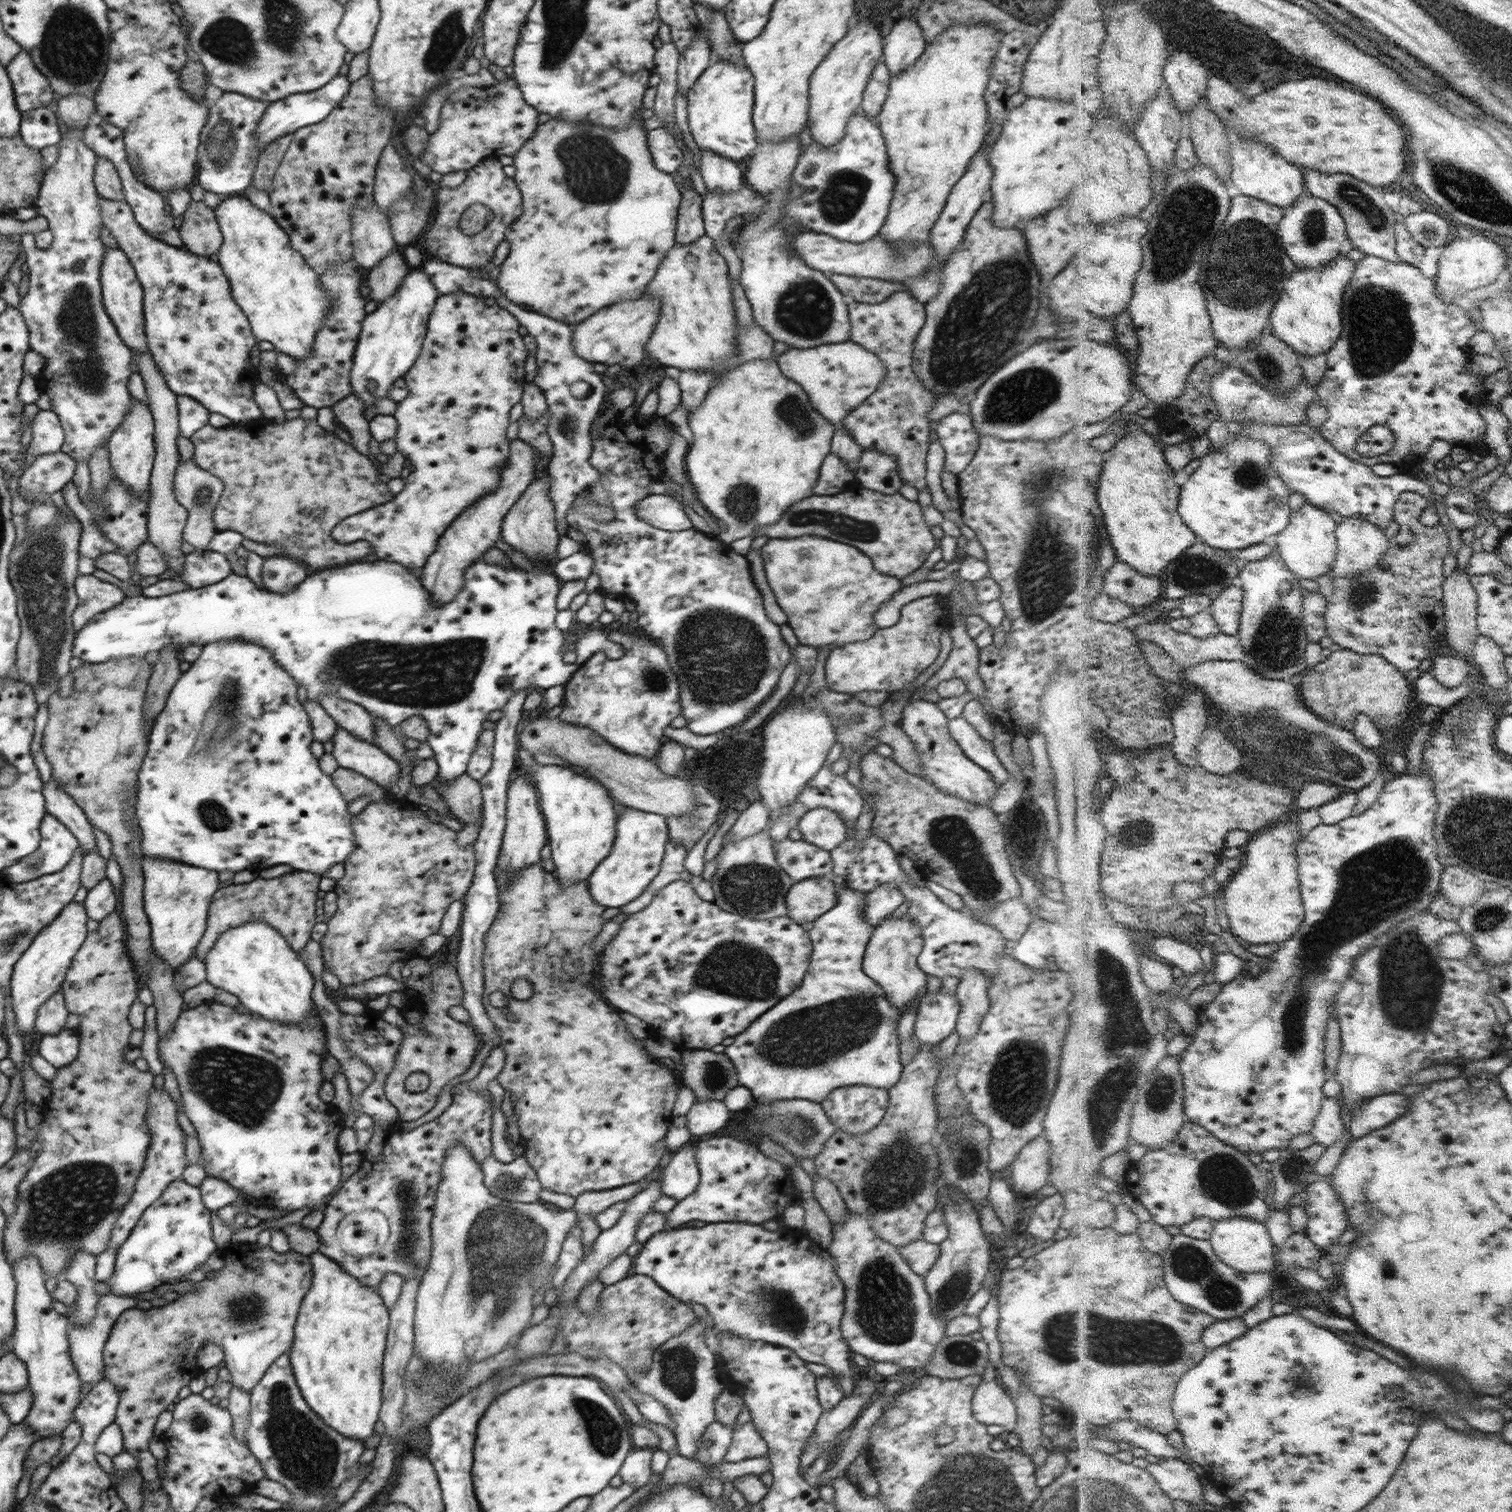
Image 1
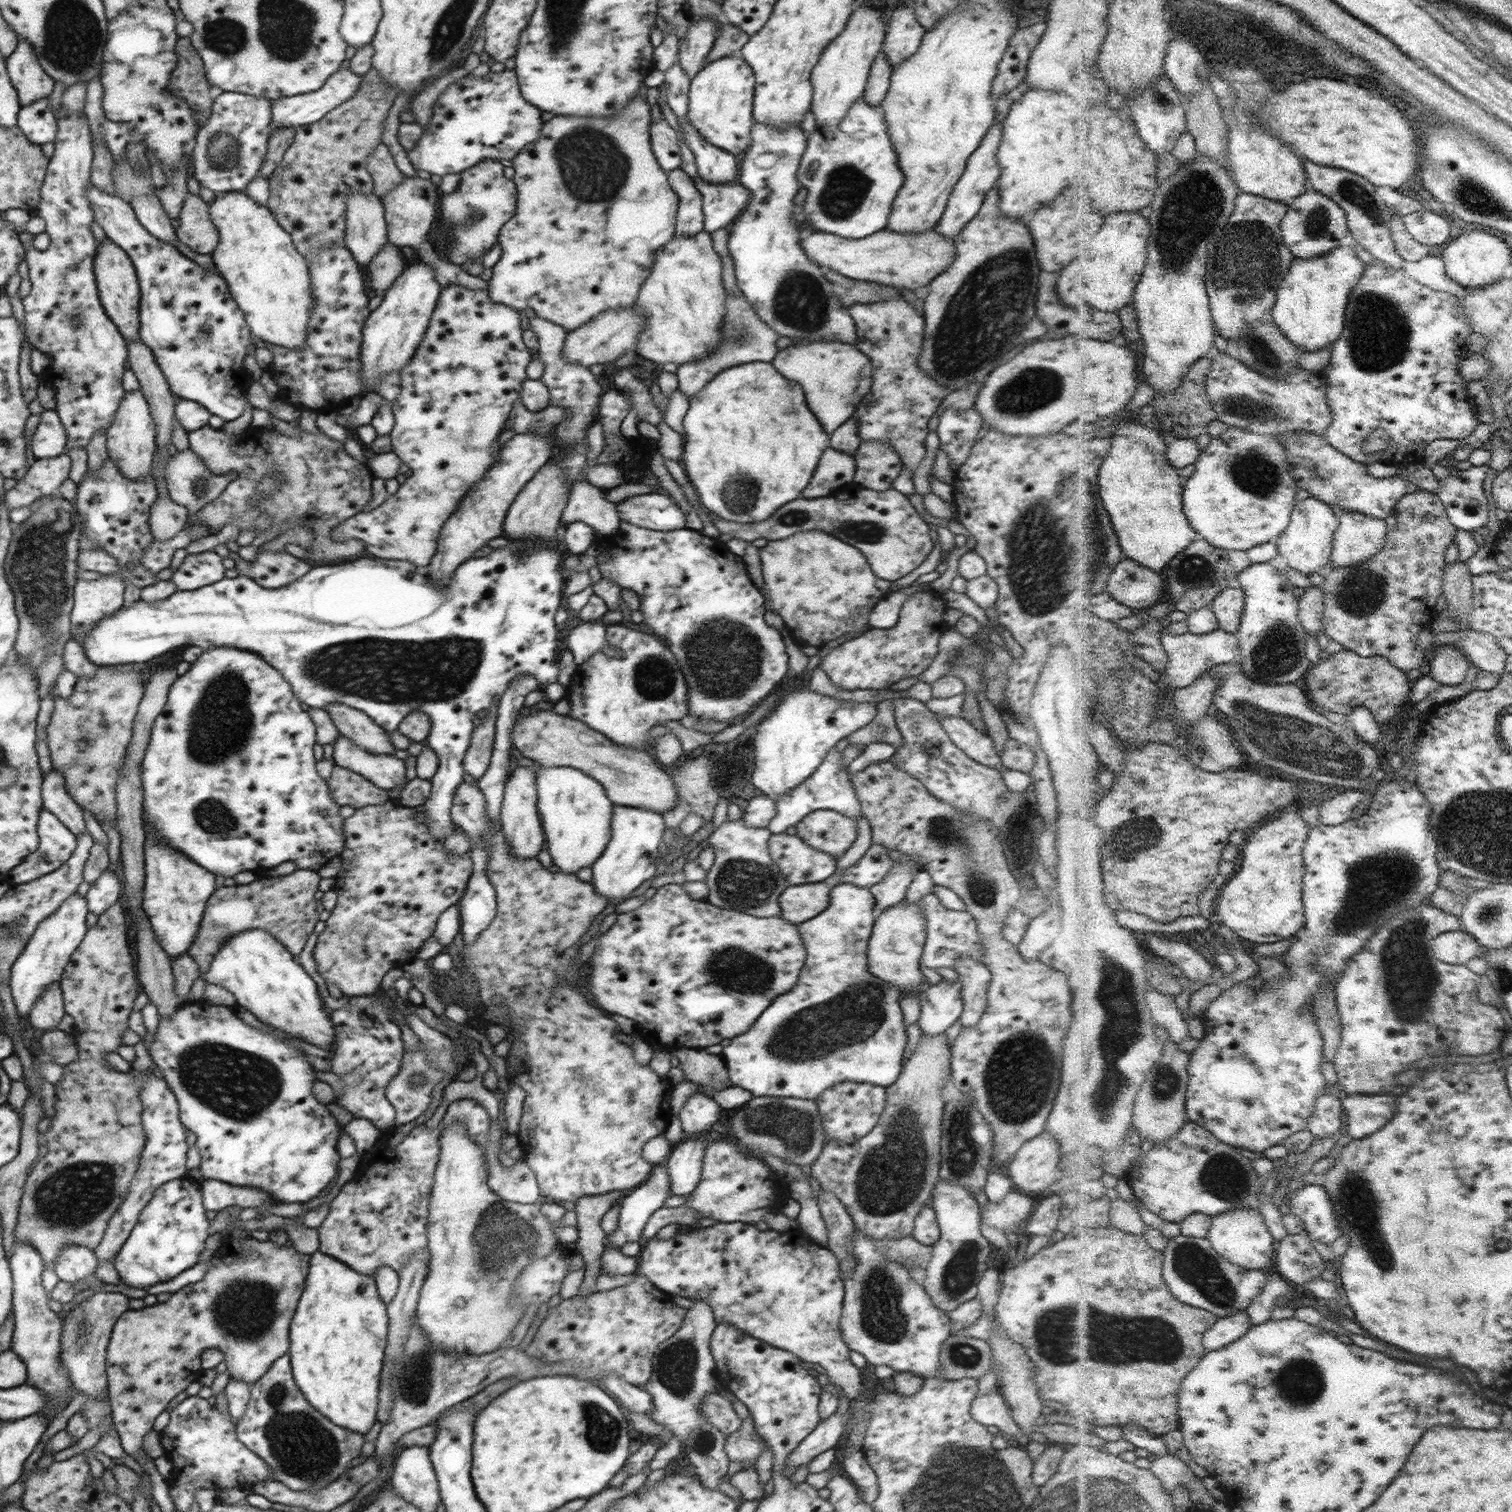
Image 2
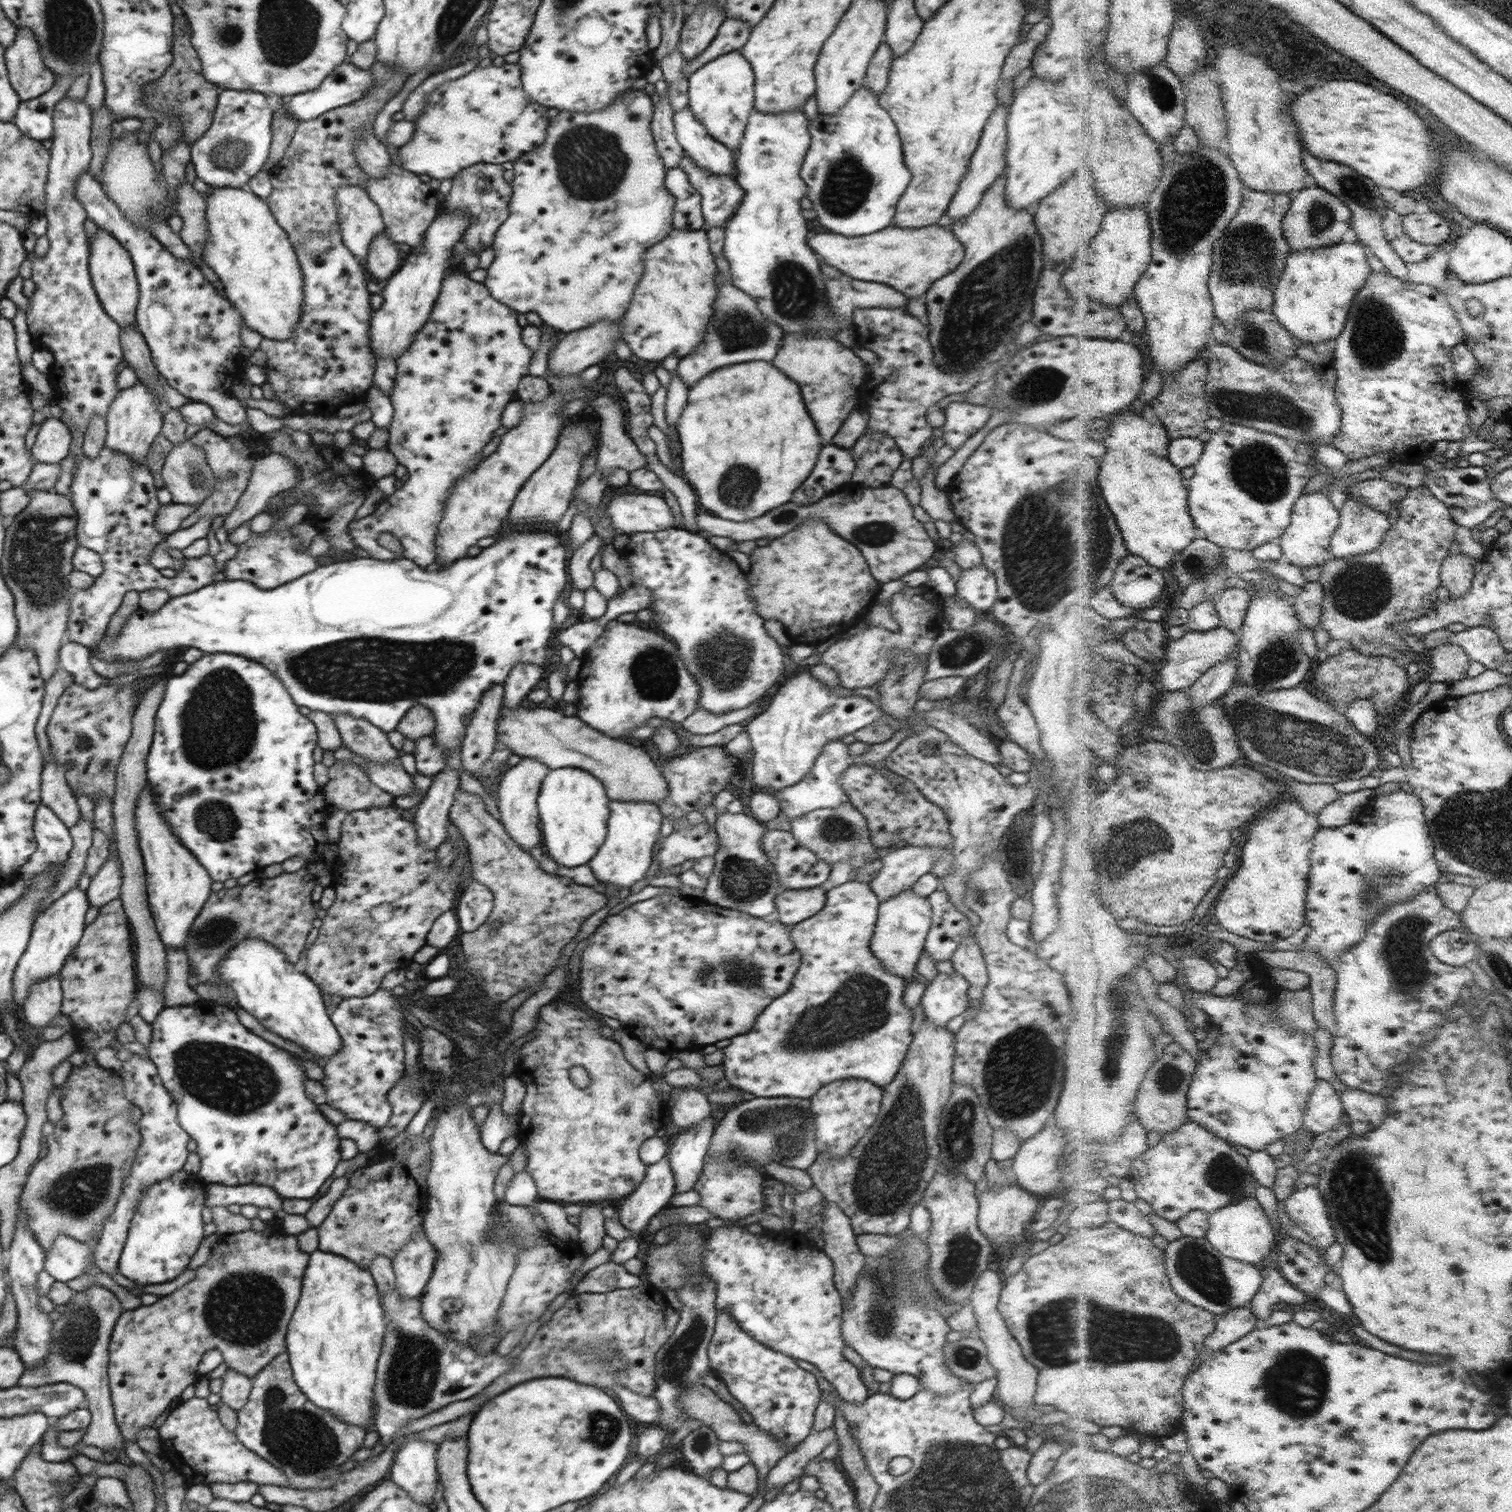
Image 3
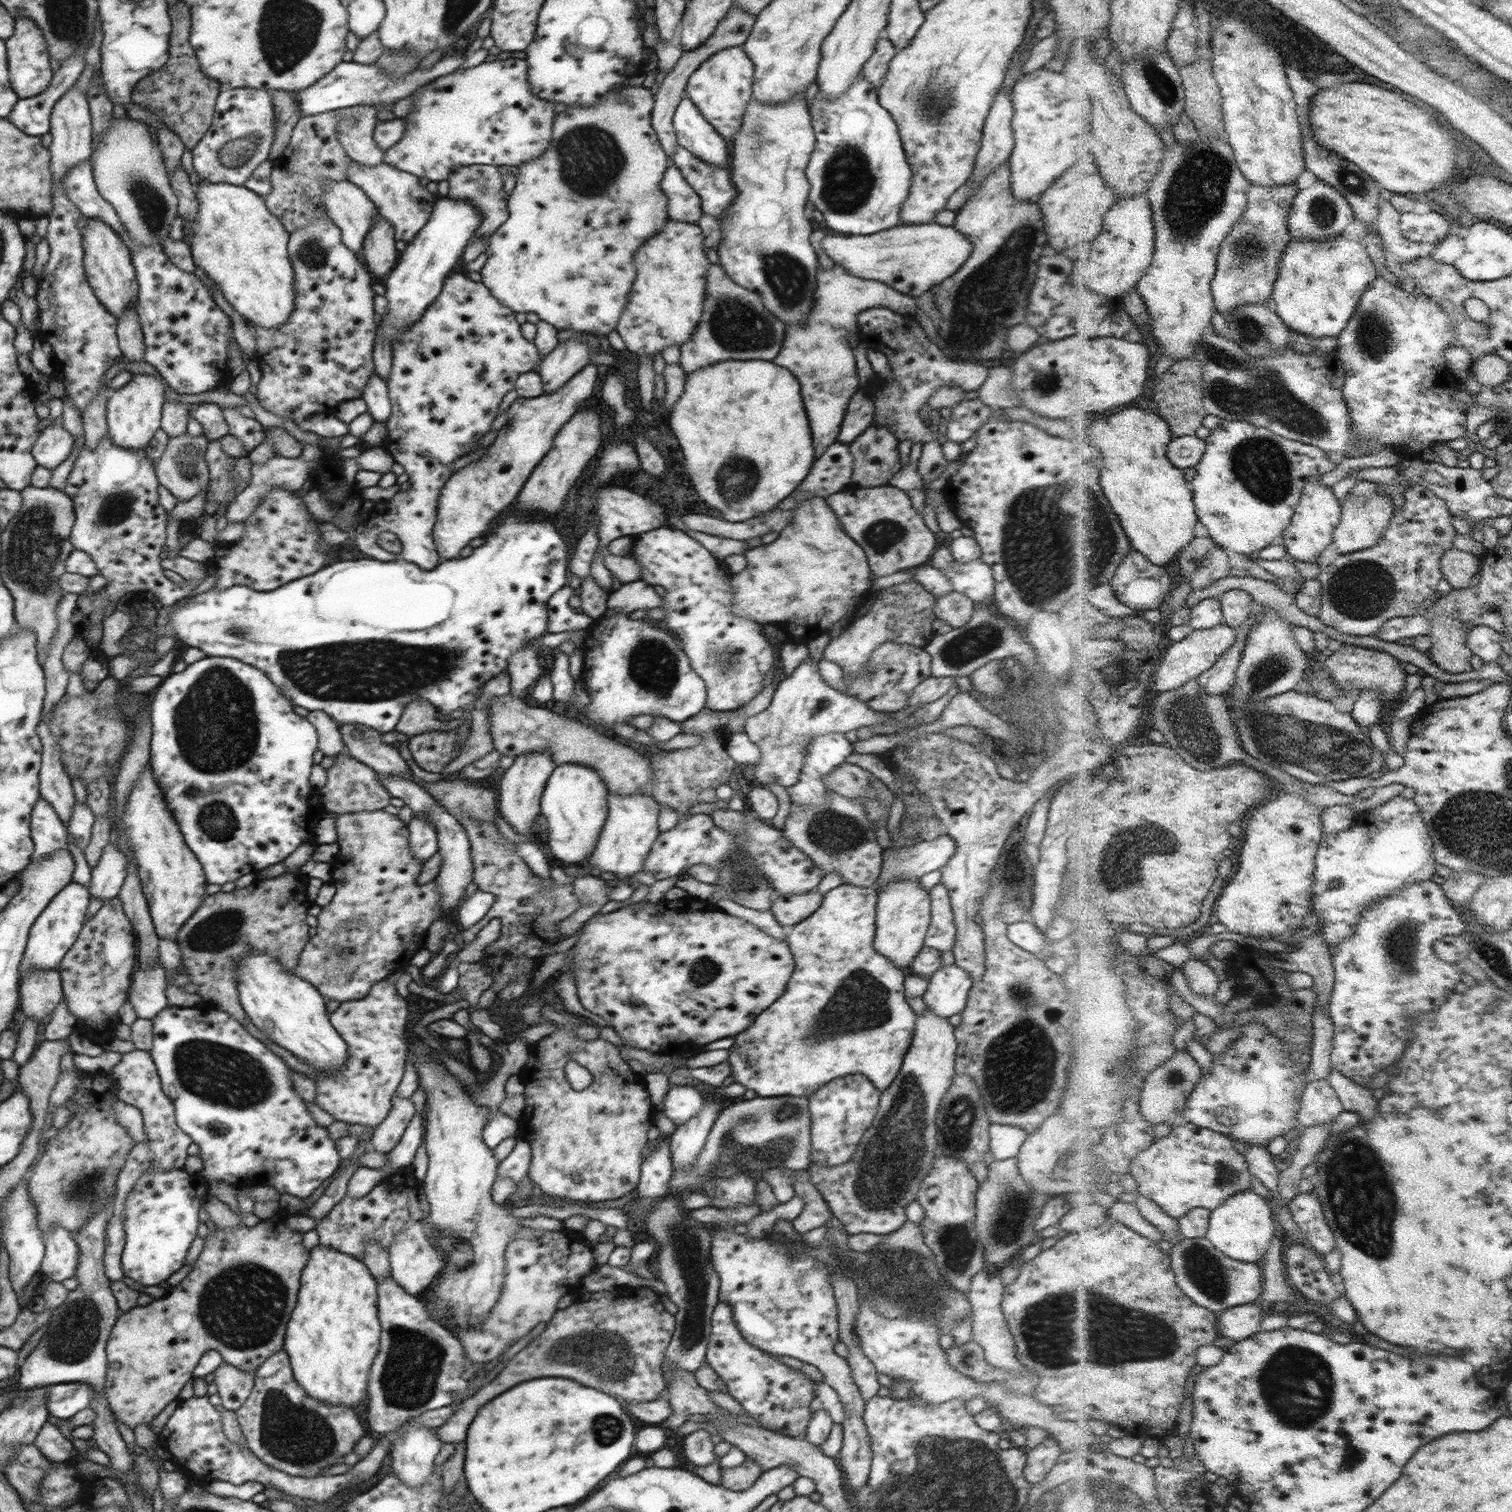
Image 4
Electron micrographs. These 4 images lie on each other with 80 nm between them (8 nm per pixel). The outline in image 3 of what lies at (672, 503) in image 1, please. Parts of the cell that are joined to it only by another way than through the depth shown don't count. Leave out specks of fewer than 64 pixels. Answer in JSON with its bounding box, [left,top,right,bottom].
[605,492,676,535]

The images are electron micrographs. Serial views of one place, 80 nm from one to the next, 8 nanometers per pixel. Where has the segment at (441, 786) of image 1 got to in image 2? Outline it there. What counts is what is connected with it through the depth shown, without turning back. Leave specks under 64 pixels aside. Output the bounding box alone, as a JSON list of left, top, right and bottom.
[451,781,674,1203]

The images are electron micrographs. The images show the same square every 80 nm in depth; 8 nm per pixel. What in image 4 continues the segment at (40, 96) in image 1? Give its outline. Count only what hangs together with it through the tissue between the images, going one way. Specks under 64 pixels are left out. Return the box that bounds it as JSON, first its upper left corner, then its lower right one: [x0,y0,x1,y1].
[5,17,53,99]

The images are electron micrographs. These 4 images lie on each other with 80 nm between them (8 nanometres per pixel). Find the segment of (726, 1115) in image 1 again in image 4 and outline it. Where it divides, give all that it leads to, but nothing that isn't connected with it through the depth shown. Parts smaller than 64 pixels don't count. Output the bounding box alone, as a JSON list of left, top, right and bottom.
[658,1085,704,1126]

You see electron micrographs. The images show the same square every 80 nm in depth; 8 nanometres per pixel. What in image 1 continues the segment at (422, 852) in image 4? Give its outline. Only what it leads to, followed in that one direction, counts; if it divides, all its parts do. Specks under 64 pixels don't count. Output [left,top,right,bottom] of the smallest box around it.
[71,559,580,782]

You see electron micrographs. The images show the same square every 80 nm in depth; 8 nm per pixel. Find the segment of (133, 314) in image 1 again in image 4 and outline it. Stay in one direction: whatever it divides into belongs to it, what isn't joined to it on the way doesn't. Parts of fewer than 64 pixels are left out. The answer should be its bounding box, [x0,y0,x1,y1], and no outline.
[81,219,139,318]

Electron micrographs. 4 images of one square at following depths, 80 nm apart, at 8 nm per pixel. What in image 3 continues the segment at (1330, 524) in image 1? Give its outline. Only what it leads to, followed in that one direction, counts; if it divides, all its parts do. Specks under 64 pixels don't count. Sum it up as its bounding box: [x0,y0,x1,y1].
[1280,492,1342,567]

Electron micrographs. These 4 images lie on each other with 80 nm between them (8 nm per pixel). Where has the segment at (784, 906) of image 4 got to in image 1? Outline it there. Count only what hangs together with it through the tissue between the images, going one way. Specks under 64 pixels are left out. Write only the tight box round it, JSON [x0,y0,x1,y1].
[785,877,837,924]

